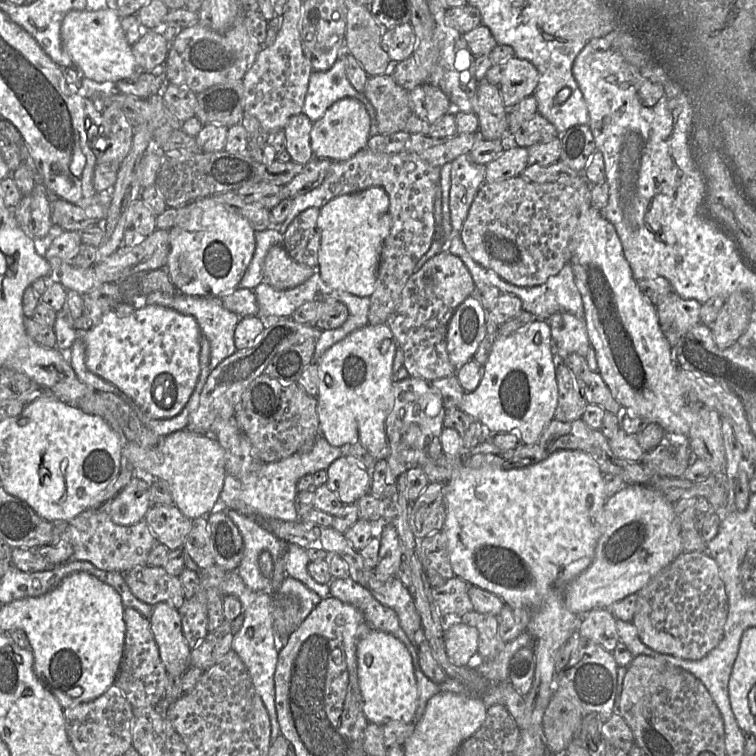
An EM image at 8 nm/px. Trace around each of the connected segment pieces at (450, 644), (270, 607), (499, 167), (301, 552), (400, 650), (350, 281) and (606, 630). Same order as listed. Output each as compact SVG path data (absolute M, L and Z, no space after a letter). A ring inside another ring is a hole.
M450 622L445 626L445 648L451 663L465 666L478 650L478 630L461 622Z
M237 571L228 572L226 574L221 583L221 592L224 595L235 596L237 599L239 599L242 605L243 623L240 630L234 636L230 649L236 652L243 661L250 674L255 691L261 697L263 704L267 709L271 724L271 745L280 735L280 727L275 706L274 675L279 650L283 647L283 642L279 644L273 627L274 594L250 590L245 585L242 578L237 574ZM249 628L254 630L252 637L247 637L246 632Z
M508 144L496 159L486 165L485 182L498 182L519 176L527 166L527 148Z
M296 544L287 545L286 575L302 582L307 588L317 593L322 599L329 595L329 584L316 582L309 574L307 567L310 563L307 551Z
M371 629L357 644L357 673L363 712L369 723L383 726L389 721L413 721L418 706L418 687L411 654L398 638Z
M381 187L338 196L320 208L321 232L318 271L332 288L370 297L376 286L384 241L391 230L389 197Z
M596 608L581 618L577 634L612 652L619 642L616 618L607 608Z

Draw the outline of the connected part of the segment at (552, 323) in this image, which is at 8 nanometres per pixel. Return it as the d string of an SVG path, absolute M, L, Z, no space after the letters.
M558 312L546 321L551 329L555 367L571 353L586 356L591 345L583 318L566 312Z

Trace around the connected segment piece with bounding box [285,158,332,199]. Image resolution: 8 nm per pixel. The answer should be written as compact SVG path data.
M313 158L303 166L300 174L286 184L286 198L294 199L320 186L325 179L332 161L329 159Z

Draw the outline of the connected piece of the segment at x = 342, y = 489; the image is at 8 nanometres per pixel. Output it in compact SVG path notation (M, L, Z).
M342 456L327 469L326 485L344 505L355 504L370 493L371 476L354 458Z

